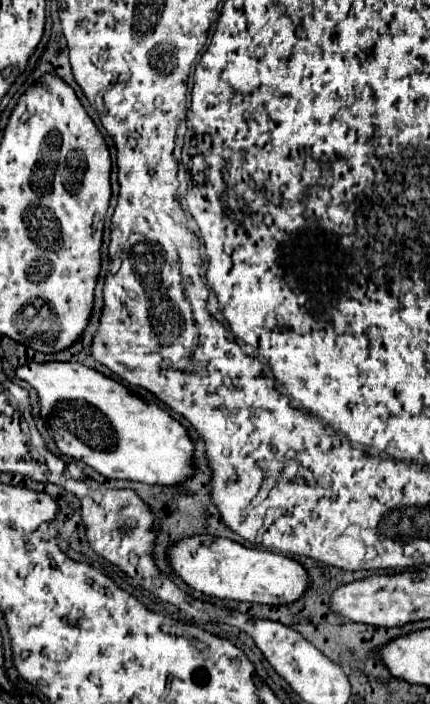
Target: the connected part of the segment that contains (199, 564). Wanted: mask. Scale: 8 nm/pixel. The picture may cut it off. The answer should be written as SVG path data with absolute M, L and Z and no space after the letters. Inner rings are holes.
M196 536L182 540L182 544L174 544L168 548L168 560L174 572L190 588L224 600L278 606L300 600L310 586L310 576L300 562L268 550L246 548L228 538Z

